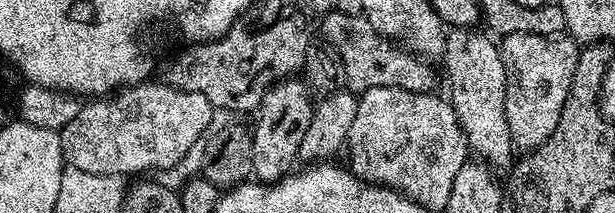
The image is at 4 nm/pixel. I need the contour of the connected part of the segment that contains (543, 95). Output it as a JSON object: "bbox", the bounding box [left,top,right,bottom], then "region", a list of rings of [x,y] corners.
{"bbox":[499,34,581,150],"region":[[[509,34],[499,44],[501,62],[505,66],[505,122],[509,122],[511,143],[516,149],[530,150],[541,146],[557,128],[573,70],[581,48],[570,35],[542,36],[541,34]]]}

